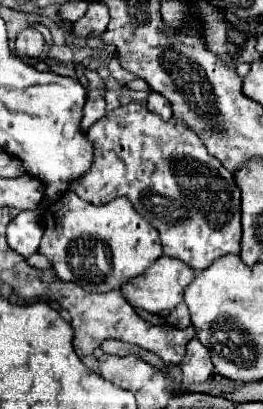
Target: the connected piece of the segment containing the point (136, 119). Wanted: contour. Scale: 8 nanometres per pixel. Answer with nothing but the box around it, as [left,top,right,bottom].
[70,103,240,271]

